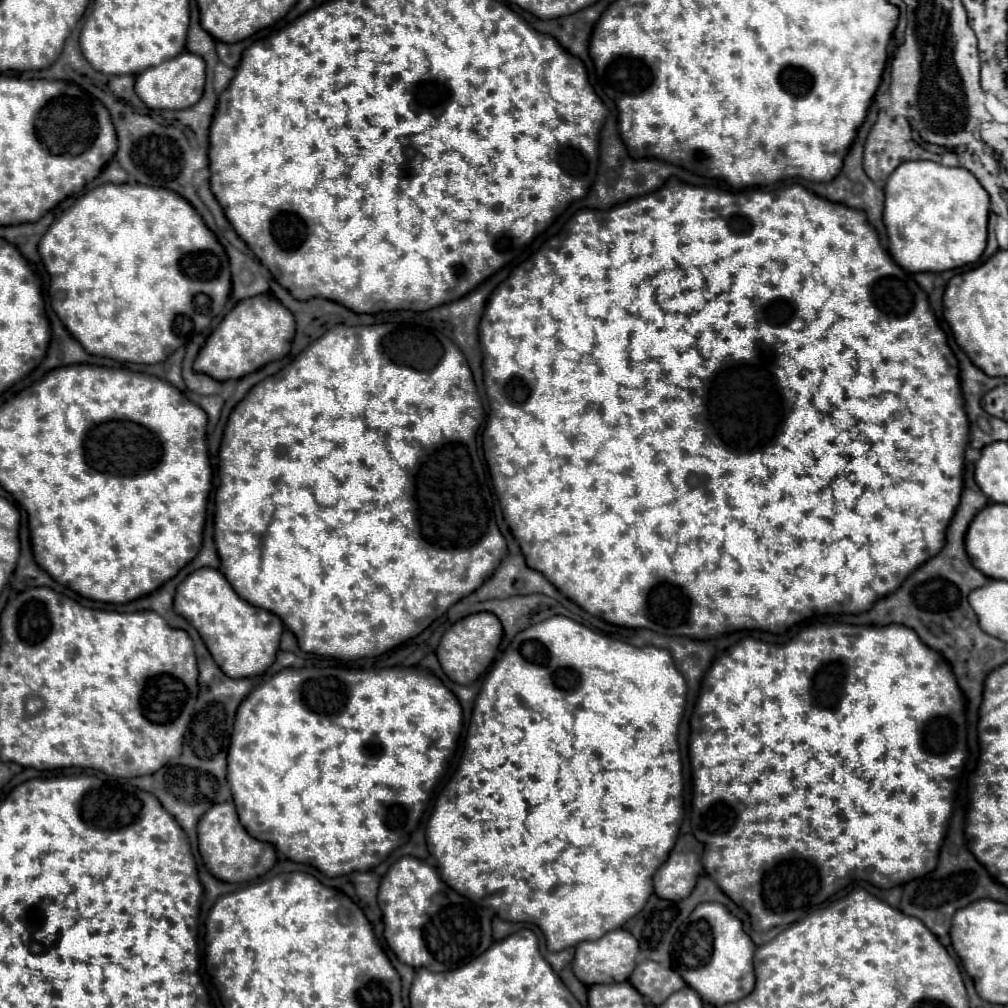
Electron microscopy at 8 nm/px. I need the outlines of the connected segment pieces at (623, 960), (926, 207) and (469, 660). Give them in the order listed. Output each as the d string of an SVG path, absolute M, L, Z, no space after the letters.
M620 928L606 932L602 938L592 940L592 942L580 942L576 946L576 956L572 962L574 974L586 984L612 984L612 982L624 982L632 974L636 966L636 956L638 956L638 940L632 936L632 932Z
M908 160L890 174L884 192L884 224L890 240L888 250L906 272L946 272L952 268L974 264L982 256L988 238L986 226L990 196L970 170L950 168L930 160Z
M476 612L458 620L444 632L436 648L436 656L450 680L458 684L472 684L492 664L500 640L502 640L502 624L498 616L494 616L492 612Z

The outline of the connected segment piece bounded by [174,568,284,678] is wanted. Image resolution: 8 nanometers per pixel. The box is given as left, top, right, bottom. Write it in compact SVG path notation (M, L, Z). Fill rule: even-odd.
M200 568L188 574L176 590L174 610L200 632L212 658L230 678L258 676L276 660L284 630L282 620L276 614L242 600L232 590L226 576L216 568Z

